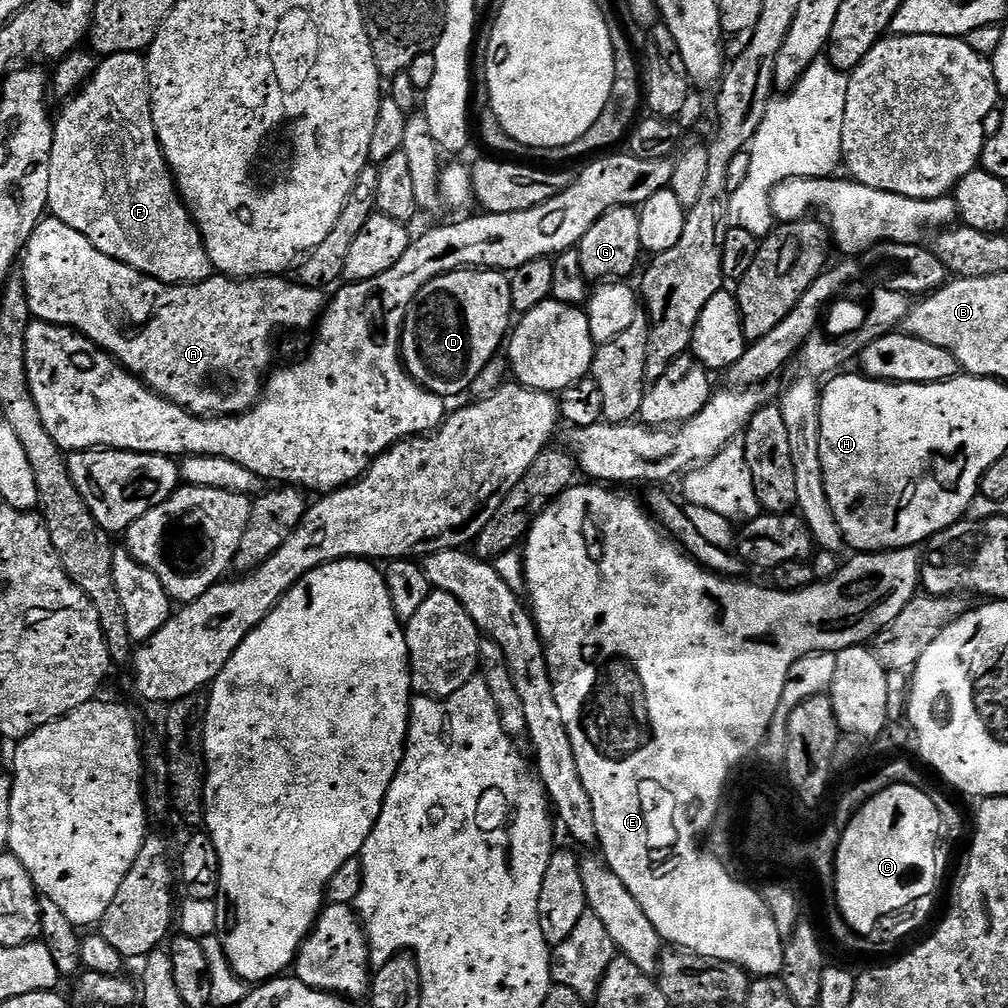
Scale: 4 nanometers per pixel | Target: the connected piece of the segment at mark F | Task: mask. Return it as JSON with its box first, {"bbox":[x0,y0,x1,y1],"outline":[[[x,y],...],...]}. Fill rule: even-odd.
{"bbox":[47,52,213,284],"outline":[[[119,52],[101,59],[96,71],[67,103],[60,117],[55,117],[52,130],[52,149],[47,162],[47,211],[57,220],[66,222],[70,230],[78,230],[78,234],[102,250],[102,254],[138,270],[143,276],[153,276],[163,284],[194,284],[213,275],[200,231],[176,190],[152,129],[145,57],[139,52]]]}

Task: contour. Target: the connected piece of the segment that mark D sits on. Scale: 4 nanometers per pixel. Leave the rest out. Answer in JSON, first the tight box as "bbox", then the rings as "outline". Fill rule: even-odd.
{"bbox":[400,270,514,398],"outline":[[[461,270],[434,278],[418,290],[412,305],[408,307],[408,313],[404,315],[404,329],[400,331],[400,358],[404,362],[404,369],[416,383],[435,396],[451,398],[459,392],[467,393],[474,378],[478,378],[478,374],[482,374],[484,367],[501,351],[509,335],[512,319],[514,313],[510,302],[510,282],[505,273],[495,270]]]}

